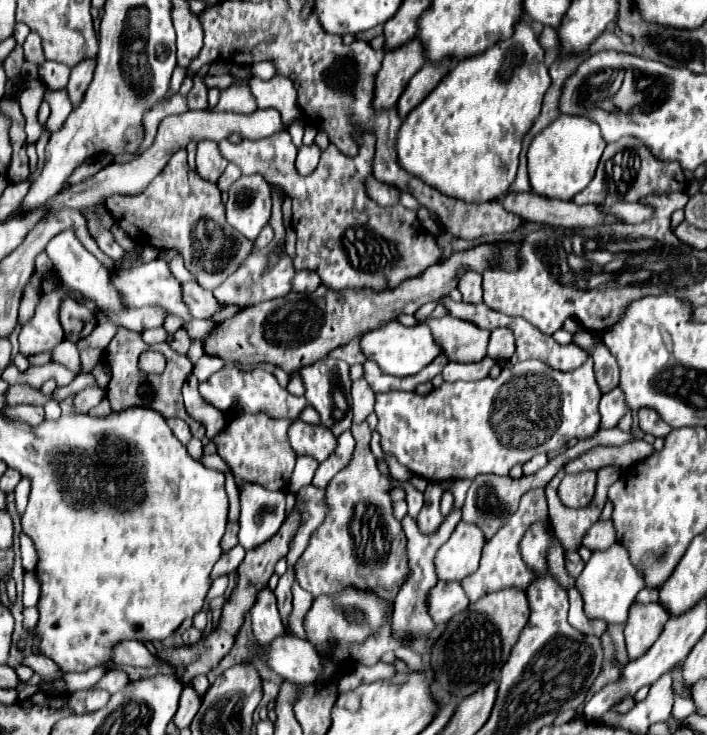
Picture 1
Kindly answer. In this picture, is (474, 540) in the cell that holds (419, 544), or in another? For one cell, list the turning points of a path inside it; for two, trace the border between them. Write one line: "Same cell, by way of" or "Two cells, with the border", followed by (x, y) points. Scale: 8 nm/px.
Two cells, with the border (439, 581), (435, 575), (435, 553), (438, 553), (438, 550), (448, 541), (454, 528), (461, 521)

